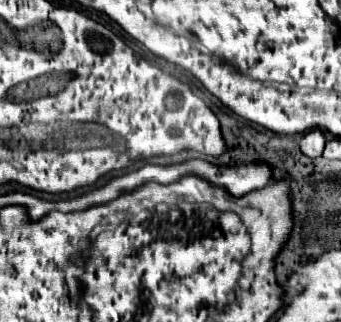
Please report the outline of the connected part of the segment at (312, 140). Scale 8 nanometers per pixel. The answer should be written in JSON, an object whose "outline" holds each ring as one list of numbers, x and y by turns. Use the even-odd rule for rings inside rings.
{"outline":[[311,130,301,140,301,152,309,158,319,158,323,154,323,146,325,146,325,136,321,134,321,130]]}

